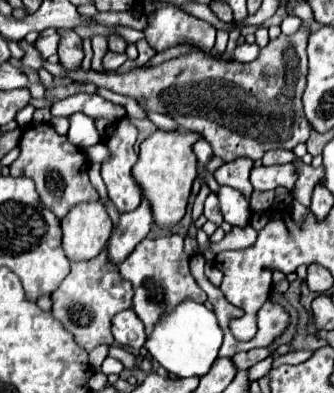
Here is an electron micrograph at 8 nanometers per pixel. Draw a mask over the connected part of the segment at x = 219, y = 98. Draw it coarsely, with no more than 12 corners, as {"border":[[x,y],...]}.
{"border":[[308,26],[254,62],[188,52],[126,74],[67,71],[260,160],[306,142]]}

